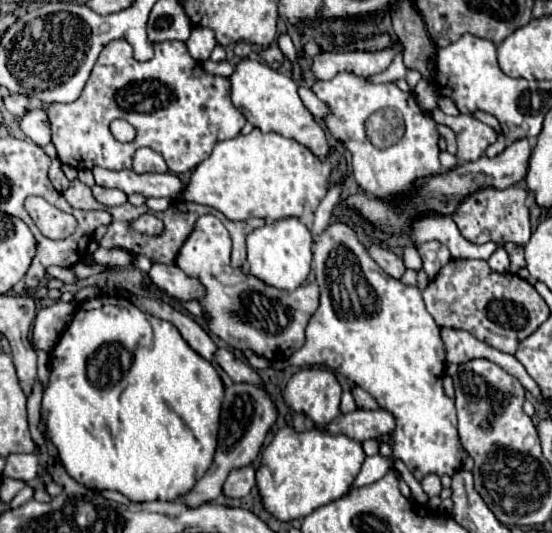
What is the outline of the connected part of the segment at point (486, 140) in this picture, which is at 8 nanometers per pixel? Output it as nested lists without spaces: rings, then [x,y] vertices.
[[[436,108],[432,112],[432,118],[438,122],[438,124],[444,124],[448,126],[454,134],[456,134],[456,142],[458,142],[458,160],[462,162],[468,162],[468,160],[478,160],[484,150],[496,142],[496,132],[480,122],[478,118],[474,116],[446,116],[440,108]]]

